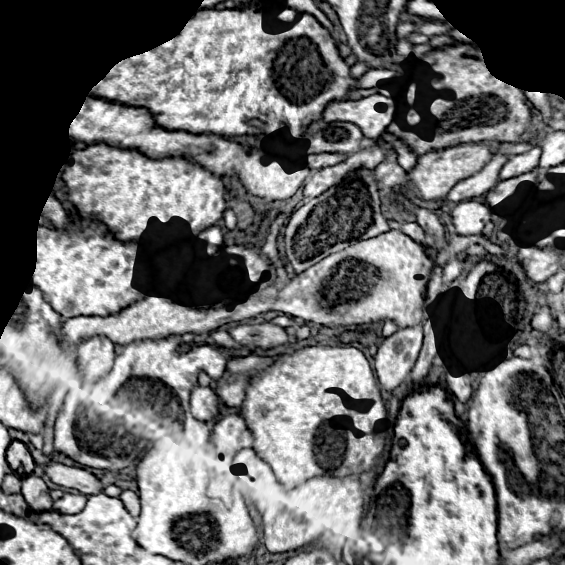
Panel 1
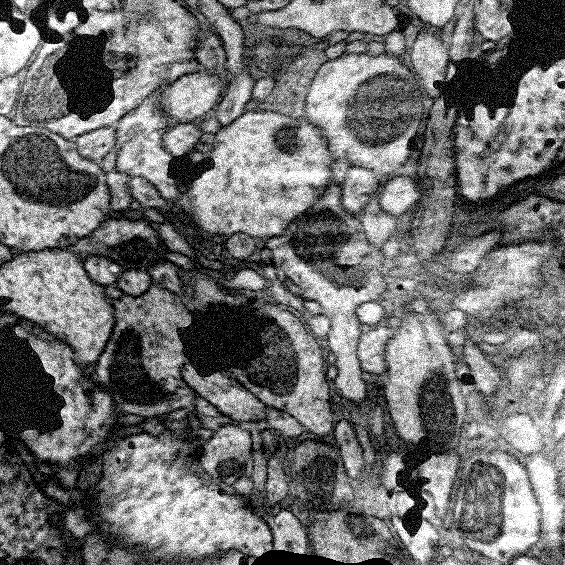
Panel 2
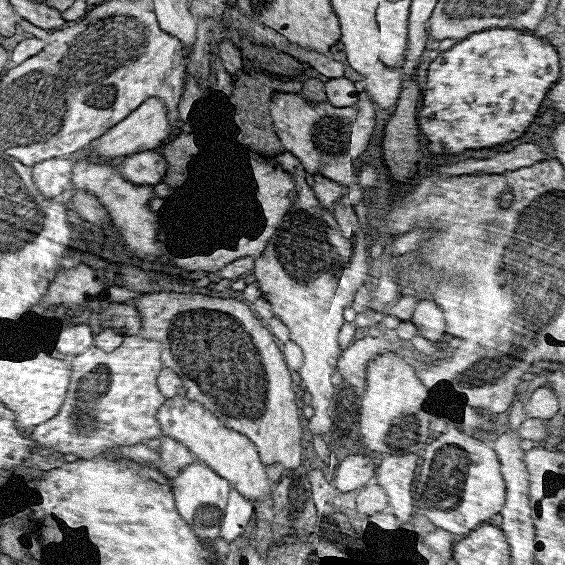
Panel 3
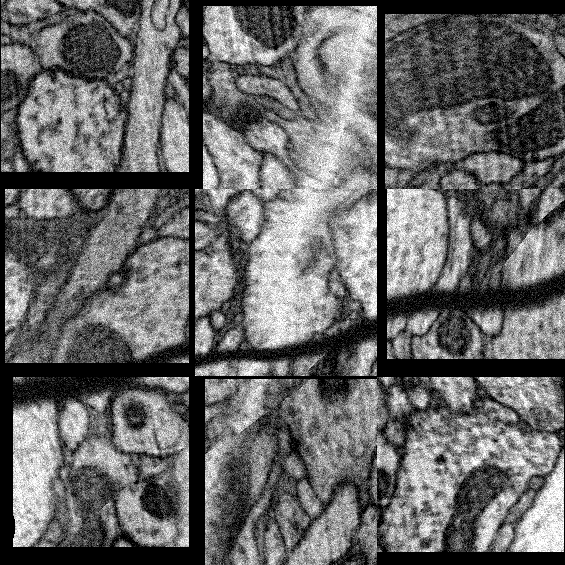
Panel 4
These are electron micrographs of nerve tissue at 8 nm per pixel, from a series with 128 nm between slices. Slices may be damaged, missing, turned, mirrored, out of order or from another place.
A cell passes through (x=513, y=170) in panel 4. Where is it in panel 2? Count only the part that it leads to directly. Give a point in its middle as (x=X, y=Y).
(x=193, y=95)

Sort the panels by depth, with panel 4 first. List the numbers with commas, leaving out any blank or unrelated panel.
4, 3, 2, 1

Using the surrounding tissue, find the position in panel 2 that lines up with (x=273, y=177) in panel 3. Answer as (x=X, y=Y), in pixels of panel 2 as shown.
(x=294, y=154)

